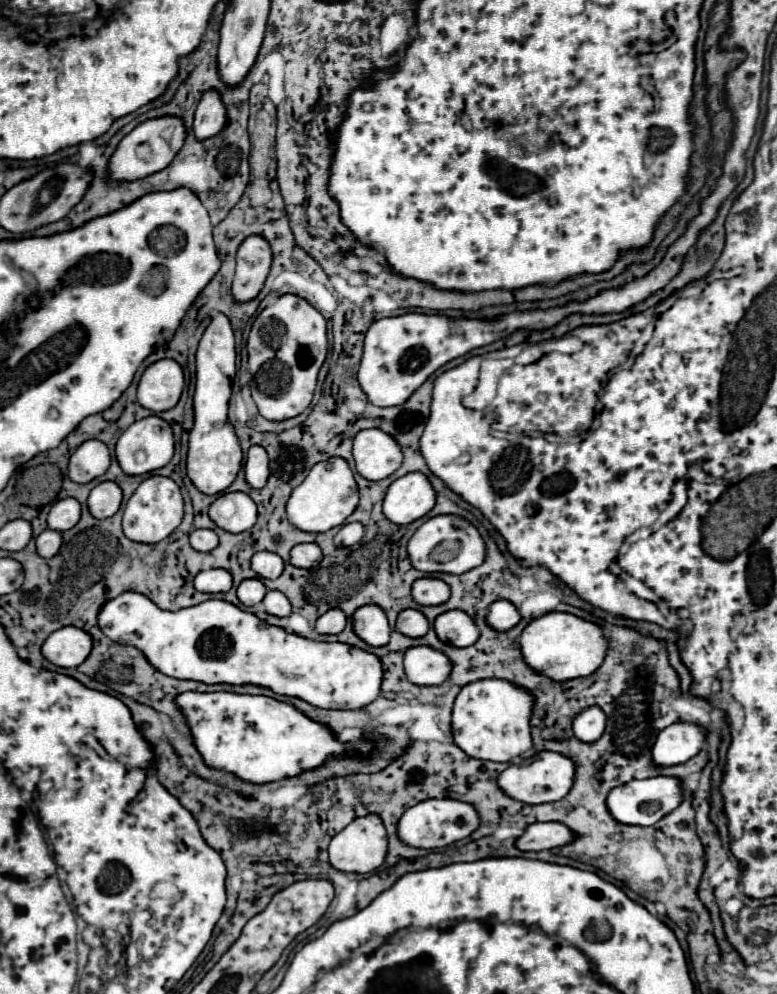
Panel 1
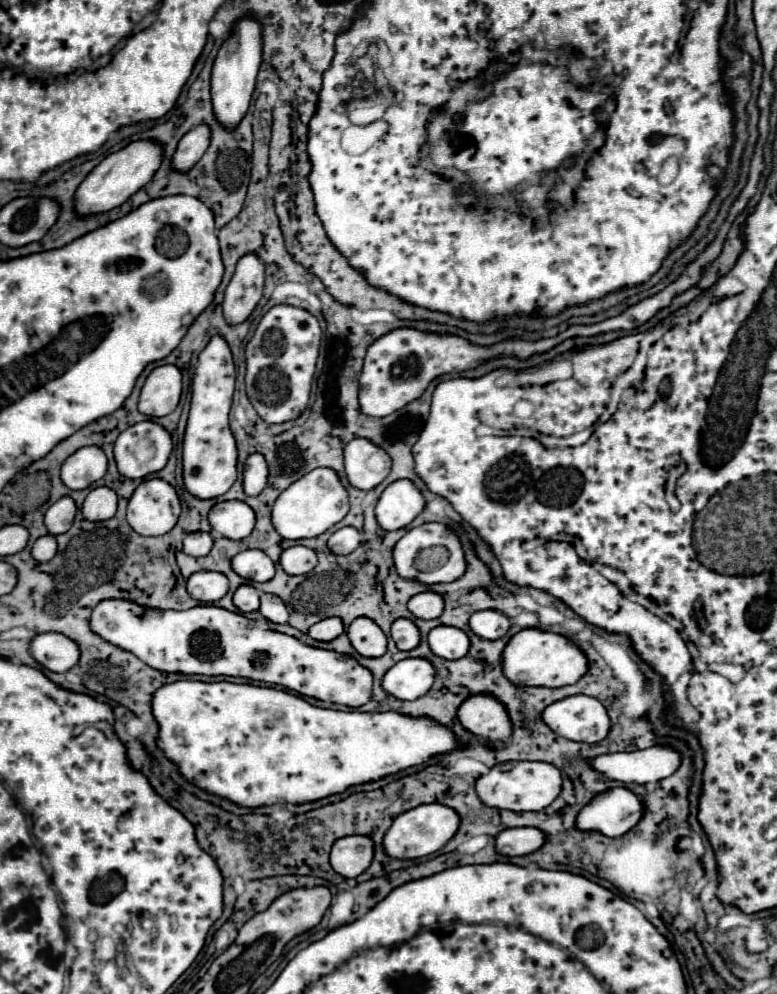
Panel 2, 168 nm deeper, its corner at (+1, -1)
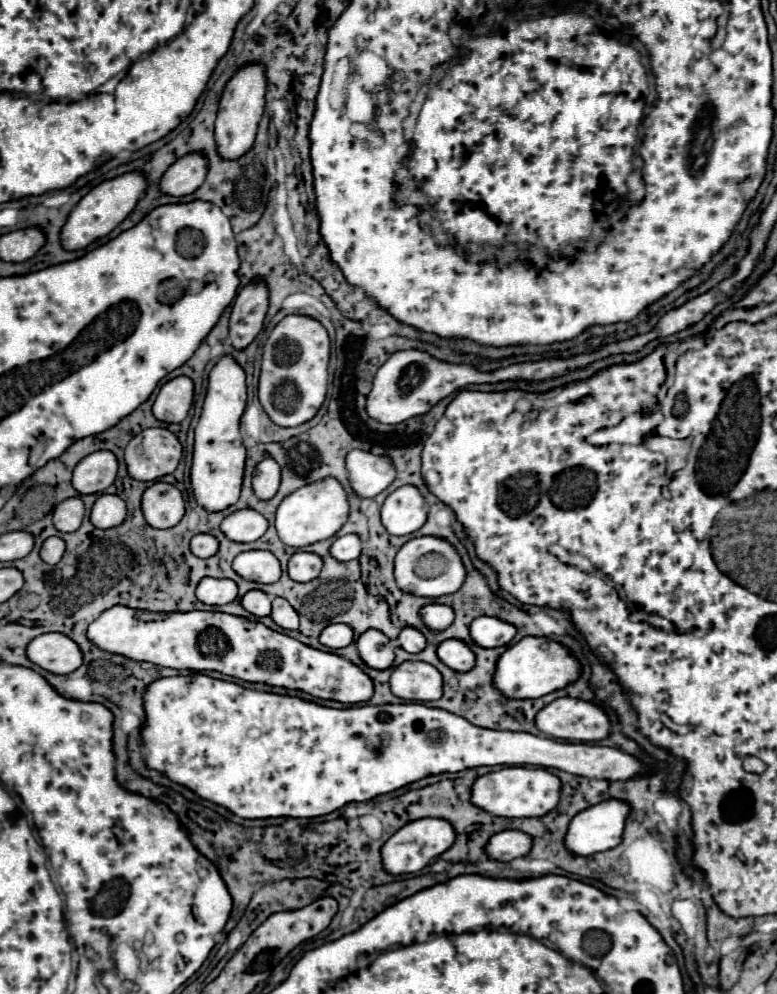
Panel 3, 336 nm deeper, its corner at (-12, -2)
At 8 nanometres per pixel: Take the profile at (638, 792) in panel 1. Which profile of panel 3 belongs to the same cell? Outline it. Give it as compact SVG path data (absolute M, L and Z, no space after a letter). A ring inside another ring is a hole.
M616 798L578 812L566 834L566 848L578 852L580 856L616 848L622 842L628 814L630 804Z

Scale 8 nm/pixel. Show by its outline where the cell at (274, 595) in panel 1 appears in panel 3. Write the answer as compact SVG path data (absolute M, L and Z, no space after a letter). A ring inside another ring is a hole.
M284 598L272 600L272 614L270 616L284 630L298 630L298 614Z

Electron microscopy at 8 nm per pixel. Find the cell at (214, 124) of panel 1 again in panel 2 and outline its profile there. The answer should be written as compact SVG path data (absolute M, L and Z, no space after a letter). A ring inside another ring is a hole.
M207 125L193 127L179 141L179 145L171 157L171 167L179 173L189 171L201 159L201 155L207 151L207 147L209 147L209 127Z

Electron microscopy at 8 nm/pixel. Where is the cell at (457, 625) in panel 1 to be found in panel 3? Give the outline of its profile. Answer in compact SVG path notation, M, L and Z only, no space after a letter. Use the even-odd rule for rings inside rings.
M458 638L444 640L438 646L438 658L446 666L454 668L456 672L466 672L474 666L474 652L470 650L470 646L464 640L458 640Z

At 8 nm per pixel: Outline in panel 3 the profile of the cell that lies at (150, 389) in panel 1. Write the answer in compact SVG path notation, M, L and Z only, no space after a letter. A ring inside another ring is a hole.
M176 376L162 384L152 412L162 422L182 422L192 406L194 384L188 376Z

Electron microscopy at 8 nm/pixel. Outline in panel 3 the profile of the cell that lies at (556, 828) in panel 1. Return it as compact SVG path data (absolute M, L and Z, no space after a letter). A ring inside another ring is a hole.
M504 830L490 838L490 844L486 846L486 852L500 862L512 862L516 858L526 858L532 850L534 838L526 832L518 830Z

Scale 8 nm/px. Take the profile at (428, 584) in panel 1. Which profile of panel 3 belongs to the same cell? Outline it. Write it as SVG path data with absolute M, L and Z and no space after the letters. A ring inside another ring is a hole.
M426 604L424 608L420 608L420 616L424 620L424 624L432 630L444 630L452 624L454 620L454 610L448 604Z

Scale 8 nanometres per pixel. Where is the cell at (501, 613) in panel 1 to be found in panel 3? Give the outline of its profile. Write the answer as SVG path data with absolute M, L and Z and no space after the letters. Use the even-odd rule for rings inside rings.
M480 616L472 622L470 636L478 646L496 648L496 646L506 646L516 636L516 628L494 616Z

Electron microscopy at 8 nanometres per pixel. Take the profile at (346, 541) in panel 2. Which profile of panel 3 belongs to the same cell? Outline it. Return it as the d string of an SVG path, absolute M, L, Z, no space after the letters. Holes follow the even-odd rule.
M346 534L330 546L330 554L340 562L354 560L360 556L360 552L362 552L362 540L358 534Z

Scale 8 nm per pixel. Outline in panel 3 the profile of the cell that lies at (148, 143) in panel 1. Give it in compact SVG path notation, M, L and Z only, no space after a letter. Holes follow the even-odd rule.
M126 172L122 176L116 176L112 180L106 180L98 186L94 186L76 204L76 208L70 212L68 222L66 222L66 226L62 228L62 234L60 234L62 246L66 250L78 250L78 248L86 248L96 238L110 234L134 210L136 202L146 192L146 188L148 188L148 180L146 180L144 172Z

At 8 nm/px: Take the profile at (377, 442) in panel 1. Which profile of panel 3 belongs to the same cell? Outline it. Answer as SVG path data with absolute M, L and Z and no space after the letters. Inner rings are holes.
M352 450L346 456L346 468L354 492L362 498L380 494L396 478L396 468L388 456L376 456L366 450Z

